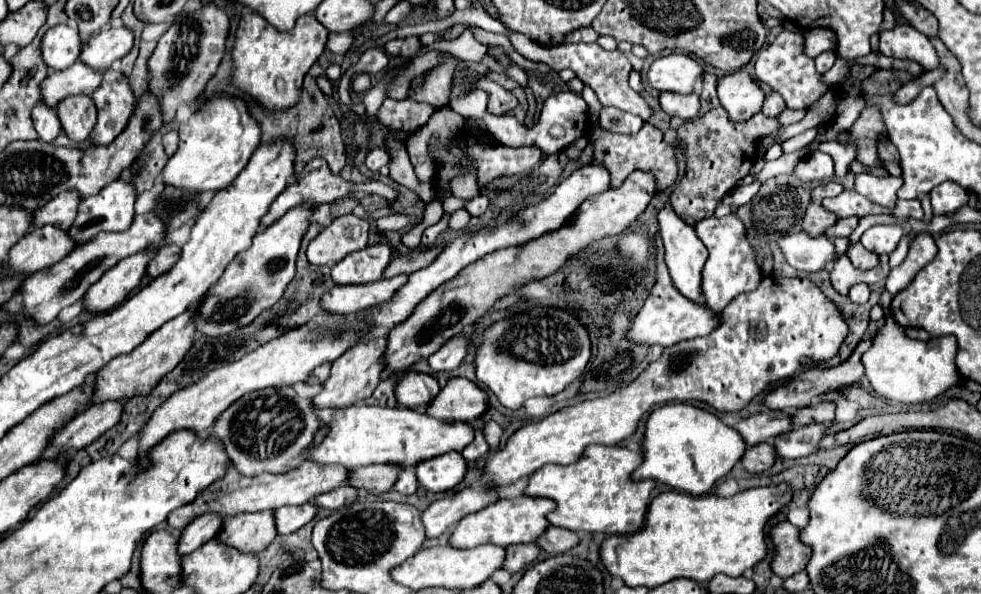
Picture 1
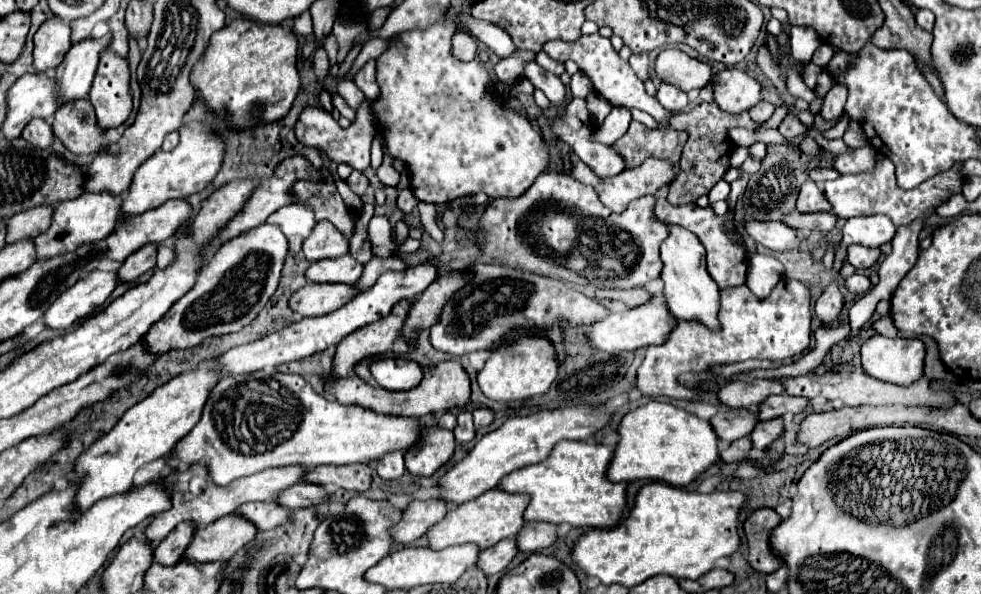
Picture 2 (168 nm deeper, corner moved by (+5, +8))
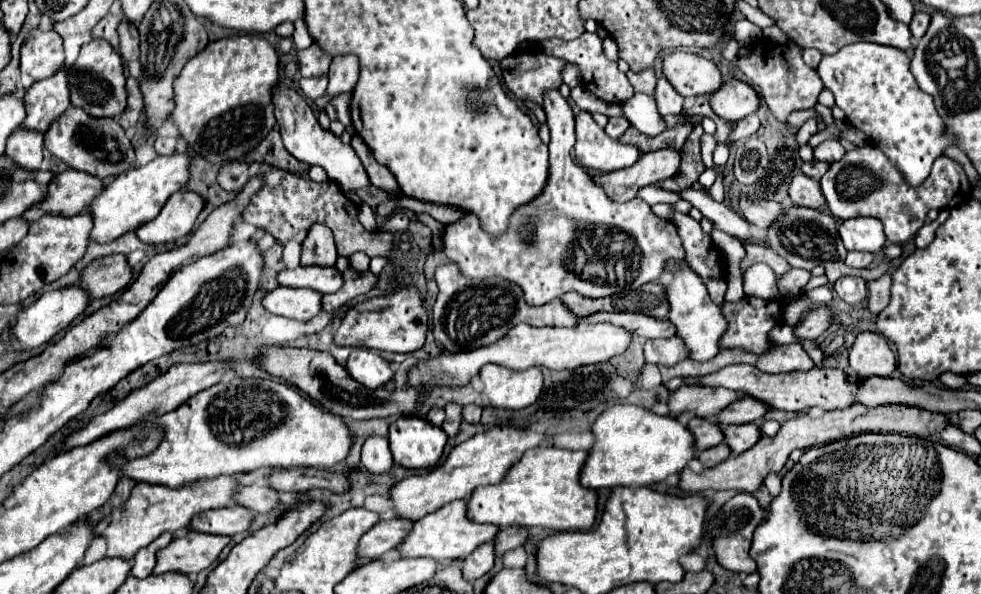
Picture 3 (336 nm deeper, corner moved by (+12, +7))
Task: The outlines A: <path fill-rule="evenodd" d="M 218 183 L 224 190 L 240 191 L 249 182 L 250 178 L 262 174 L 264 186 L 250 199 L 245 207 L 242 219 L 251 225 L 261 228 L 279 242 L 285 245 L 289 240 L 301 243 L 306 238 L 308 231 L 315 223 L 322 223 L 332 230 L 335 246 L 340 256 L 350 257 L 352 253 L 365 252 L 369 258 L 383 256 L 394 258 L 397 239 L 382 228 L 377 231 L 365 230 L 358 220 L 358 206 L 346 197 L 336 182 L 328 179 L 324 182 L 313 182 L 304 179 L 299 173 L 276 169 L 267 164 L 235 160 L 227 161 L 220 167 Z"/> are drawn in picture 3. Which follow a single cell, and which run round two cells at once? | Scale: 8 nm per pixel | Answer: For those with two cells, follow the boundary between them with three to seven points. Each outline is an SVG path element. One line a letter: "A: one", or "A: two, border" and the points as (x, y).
A: one

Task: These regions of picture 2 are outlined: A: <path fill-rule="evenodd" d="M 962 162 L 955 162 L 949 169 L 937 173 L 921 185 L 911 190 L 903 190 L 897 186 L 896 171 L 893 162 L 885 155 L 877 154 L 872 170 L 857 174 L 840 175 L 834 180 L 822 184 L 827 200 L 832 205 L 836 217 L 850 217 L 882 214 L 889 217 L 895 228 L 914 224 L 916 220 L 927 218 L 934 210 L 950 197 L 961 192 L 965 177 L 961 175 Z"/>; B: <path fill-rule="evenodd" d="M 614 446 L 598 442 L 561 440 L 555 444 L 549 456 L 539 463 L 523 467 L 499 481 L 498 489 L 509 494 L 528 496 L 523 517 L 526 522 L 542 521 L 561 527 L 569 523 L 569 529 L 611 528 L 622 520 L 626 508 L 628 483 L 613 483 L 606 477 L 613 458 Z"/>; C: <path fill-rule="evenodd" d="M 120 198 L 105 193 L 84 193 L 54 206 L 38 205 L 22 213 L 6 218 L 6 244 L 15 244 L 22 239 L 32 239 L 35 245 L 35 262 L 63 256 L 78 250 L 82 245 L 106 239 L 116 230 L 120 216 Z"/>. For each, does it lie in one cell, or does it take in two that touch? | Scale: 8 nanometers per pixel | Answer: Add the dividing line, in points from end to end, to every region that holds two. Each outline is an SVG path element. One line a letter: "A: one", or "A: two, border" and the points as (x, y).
A: one
B: one
C: two, border (54, 206), (50, 224), (44, 232), (41, 232), (32, 240)

